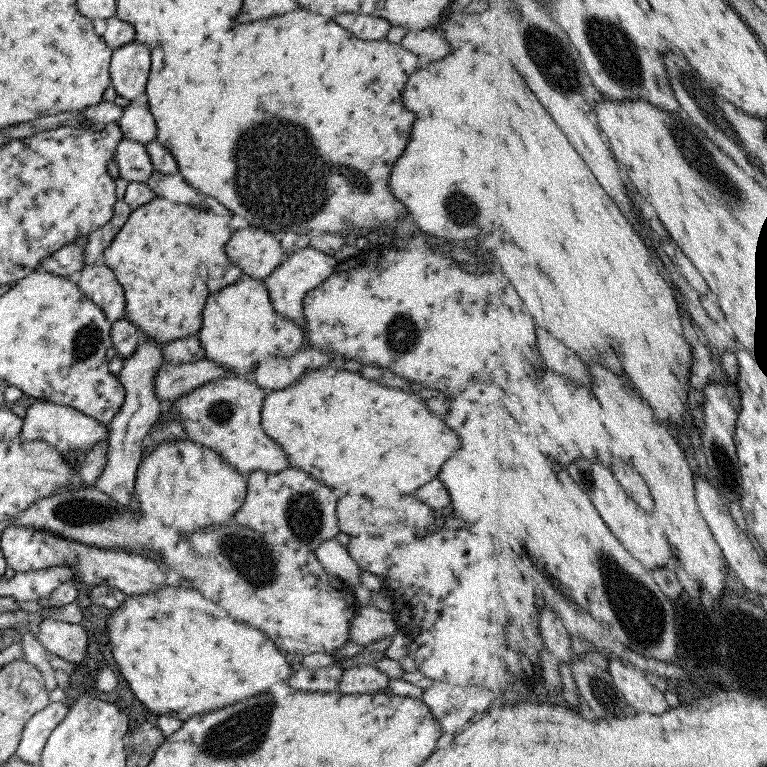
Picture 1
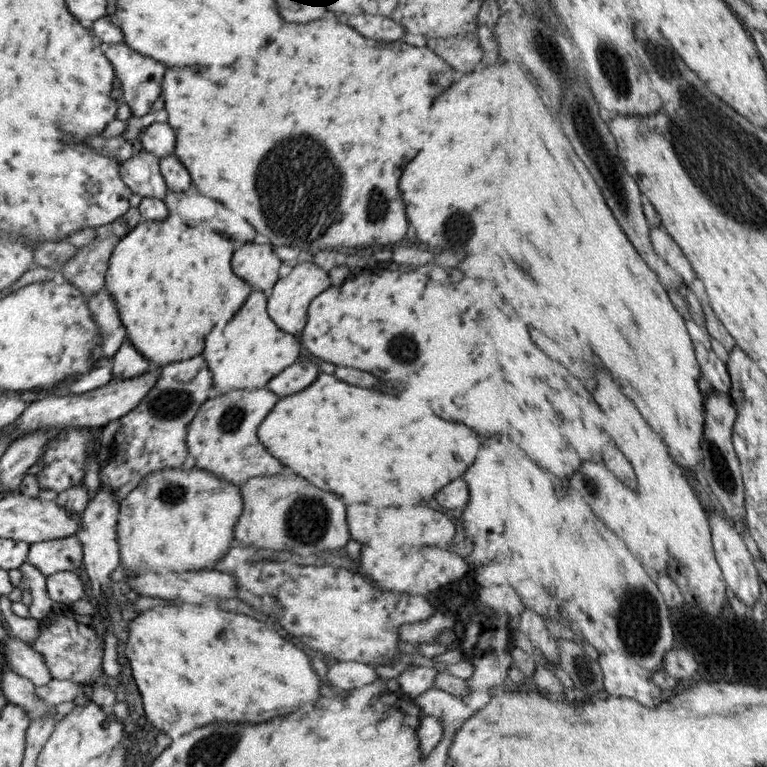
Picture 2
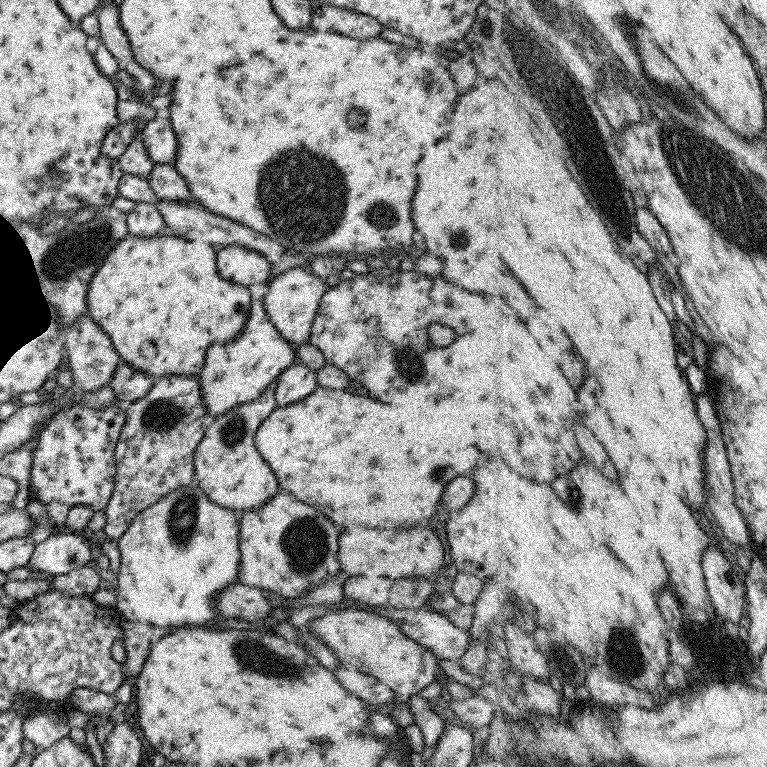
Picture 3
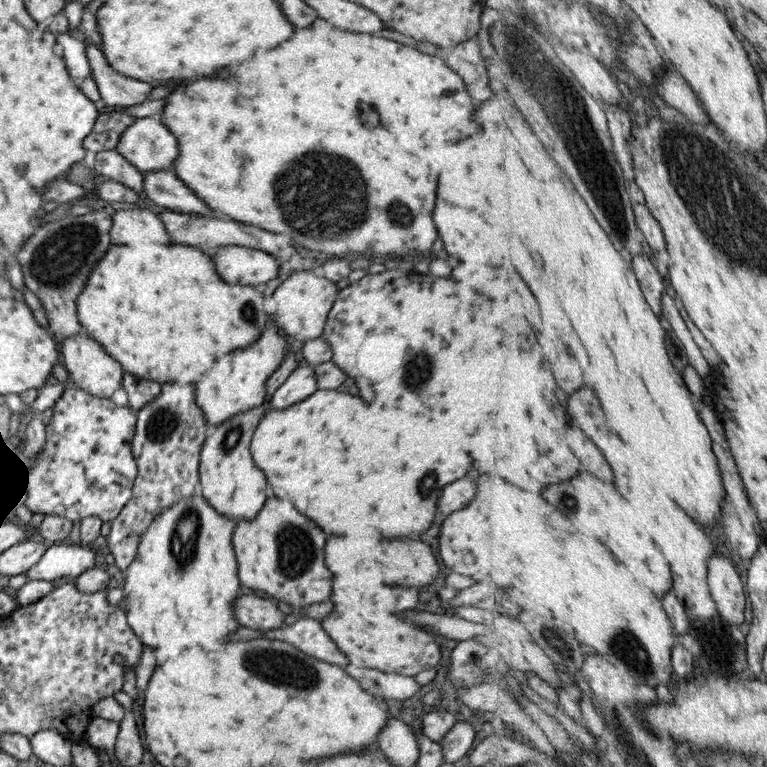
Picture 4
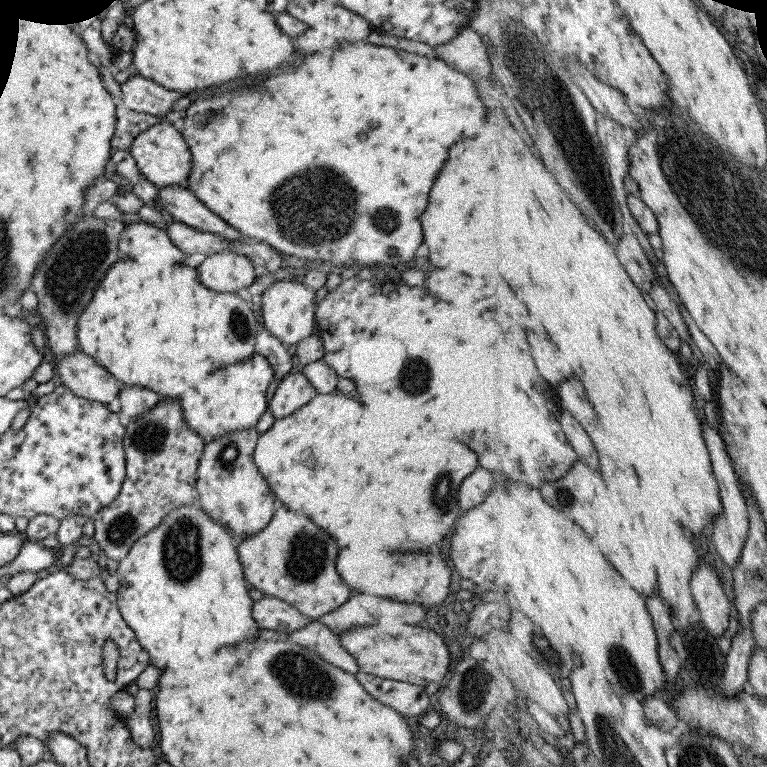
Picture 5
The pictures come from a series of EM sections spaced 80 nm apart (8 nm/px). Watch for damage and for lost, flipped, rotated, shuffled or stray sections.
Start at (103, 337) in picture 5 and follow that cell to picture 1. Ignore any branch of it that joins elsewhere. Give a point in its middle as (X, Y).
(169, 257)

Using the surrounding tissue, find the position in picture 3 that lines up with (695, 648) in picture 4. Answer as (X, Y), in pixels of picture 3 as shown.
(685, 655)

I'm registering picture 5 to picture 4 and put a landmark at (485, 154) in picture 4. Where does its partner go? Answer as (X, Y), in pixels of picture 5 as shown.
(478, 153)

